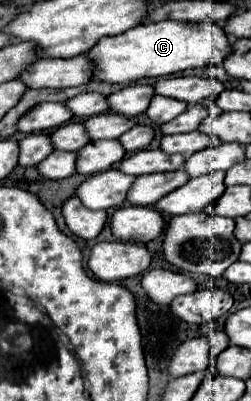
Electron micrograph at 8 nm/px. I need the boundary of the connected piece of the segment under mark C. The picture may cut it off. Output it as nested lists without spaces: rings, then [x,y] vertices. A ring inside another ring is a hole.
[[[159,21],[141,23],[121,35],[101,39],[93,51],[87,51],[93,59],[93,81],[129,85],[139,79],[157,79],[181,73],[185,69],[219,65],[229,55],[231,43],[225,31],[211,21],[183,23],[183,21]]]

